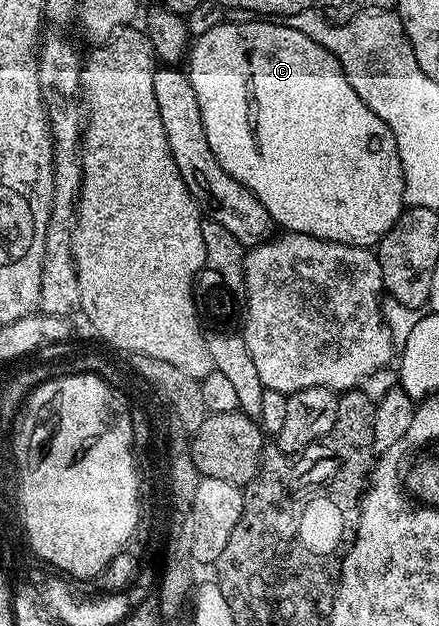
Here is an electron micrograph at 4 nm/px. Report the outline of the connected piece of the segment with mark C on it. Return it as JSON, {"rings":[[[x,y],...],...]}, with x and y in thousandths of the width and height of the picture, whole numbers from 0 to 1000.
{"rings":[[[569,32],[579,35],[506,35],[499,42],[478,42],[451,62],[440,62],[428,80],[428,117],[437,128],[437,141],[446,147],[446,160],[456,166],[456,185],[465,192],[465,211],[474,224],[474,236],[483,236],[483,249],[601,332],[610,332],[617,356],[642,359],[645,369],[663,374],[699,374],[713,380],[738,380],[747,387],[772,387],[795,393],[859,395],[861,385],[902,358],[925,329],[920,300],[920,275],[911,262],[911,243],[902,236],[902,217],[893,217],[893,204],[841,176],[829,160],[804,144],[779,104],[727,67],[692,58],[692,51],[674,51],[674,45],[645,42],[633,32]]]}

